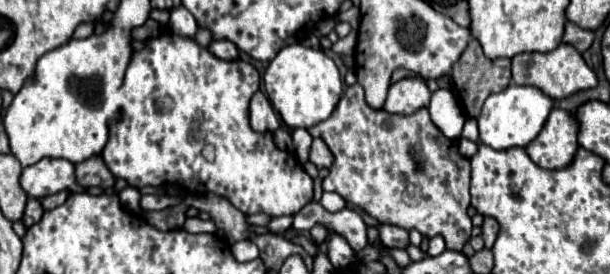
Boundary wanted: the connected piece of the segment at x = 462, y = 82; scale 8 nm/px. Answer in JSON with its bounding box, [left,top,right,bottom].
[451,37,511,119]

